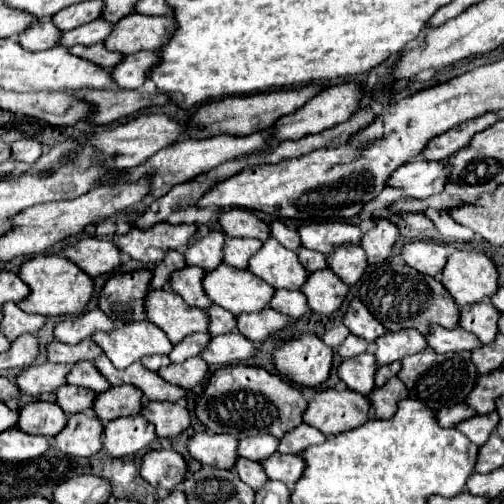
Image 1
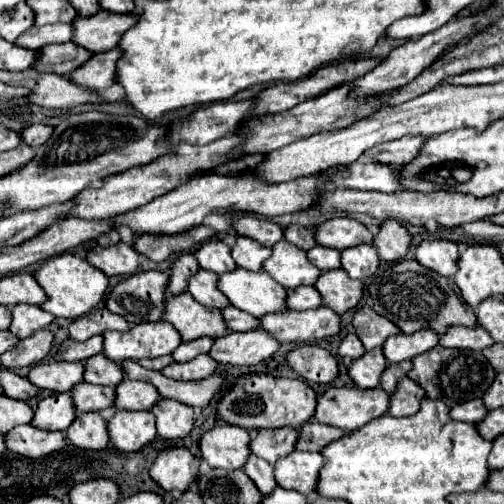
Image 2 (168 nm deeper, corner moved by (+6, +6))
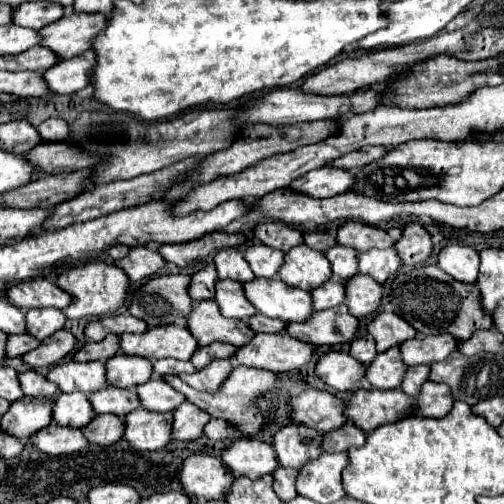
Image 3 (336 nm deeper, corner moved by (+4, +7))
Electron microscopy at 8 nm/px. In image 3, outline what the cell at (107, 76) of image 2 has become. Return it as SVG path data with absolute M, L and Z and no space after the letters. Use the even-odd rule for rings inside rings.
M86 51L72 59L60 59L44 73L46 85L50 85L50 93L68 95L84 89L90 83L90 69L94 67L94 53Z

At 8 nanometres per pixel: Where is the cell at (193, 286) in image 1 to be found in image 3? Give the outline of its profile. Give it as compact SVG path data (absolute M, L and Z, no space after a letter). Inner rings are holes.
M230 279L218 281L214 301L218 303L220 311L226 317L246 321L246 319L250 319L252 315L258 313L254 309L254 305L250 305L250 301L246 301L246 295L242 293L242 283L240 281L230 281Z

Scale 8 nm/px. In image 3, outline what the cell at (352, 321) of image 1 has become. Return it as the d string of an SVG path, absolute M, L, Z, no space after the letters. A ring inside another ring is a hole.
M378 313L368 323L368 333L376 339L378 353L384 353L394 345L402 345L402 341L414 339L418 335L418 331L396 313Z

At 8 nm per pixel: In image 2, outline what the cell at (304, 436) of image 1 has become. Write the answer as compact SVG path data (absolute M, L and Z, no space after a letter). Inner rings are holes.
M306 422L298 430L300 430L300 442L296 442L296 450L306 452L320 452L328 442L344 436L344 430L318 422Z

